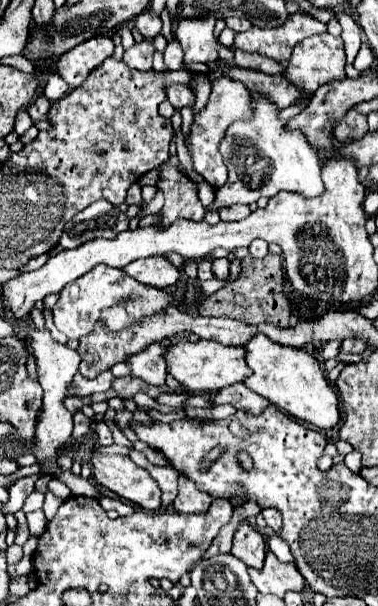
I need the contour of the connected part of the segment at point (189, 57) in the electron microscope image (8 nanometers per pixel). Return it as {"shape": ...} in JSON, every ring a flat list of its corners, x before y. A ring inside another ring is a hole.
{"shape":[[181,19,177,41,183,47,183,63,209,63,219,59,221,41,213,35,213,19]]}

